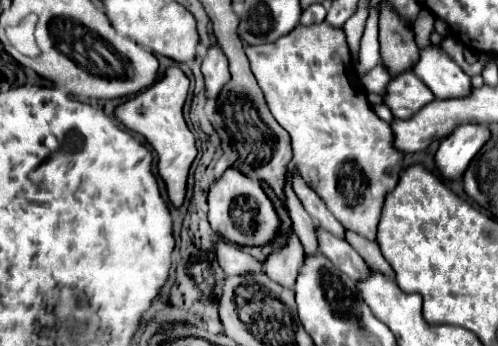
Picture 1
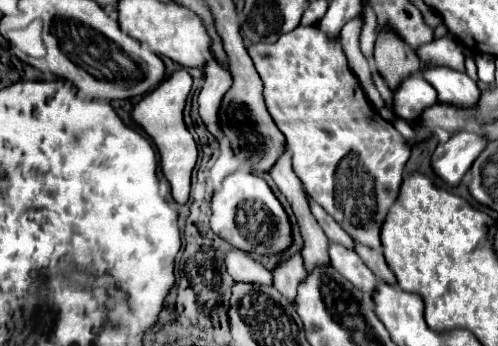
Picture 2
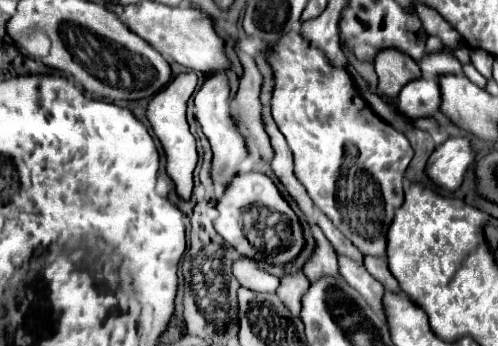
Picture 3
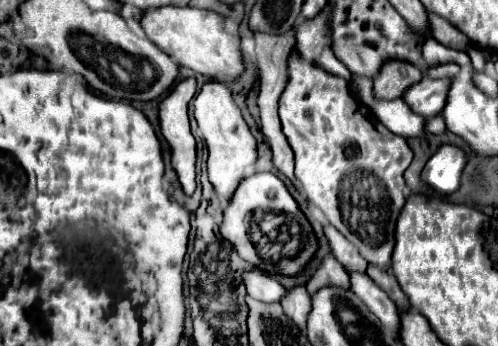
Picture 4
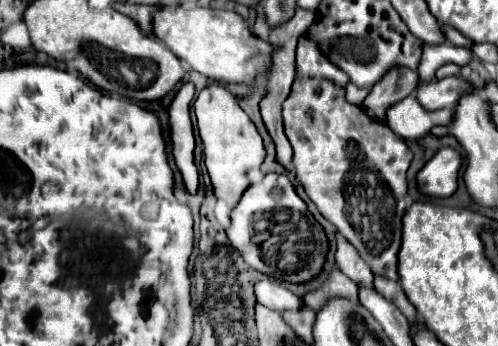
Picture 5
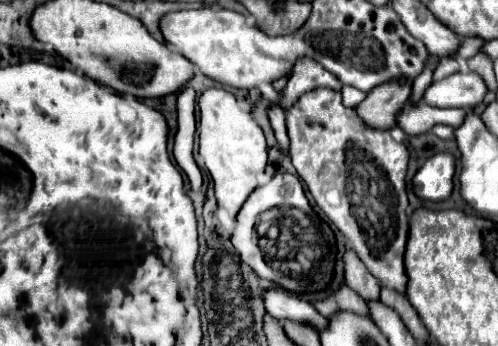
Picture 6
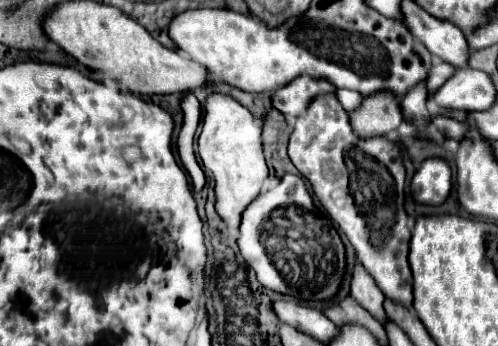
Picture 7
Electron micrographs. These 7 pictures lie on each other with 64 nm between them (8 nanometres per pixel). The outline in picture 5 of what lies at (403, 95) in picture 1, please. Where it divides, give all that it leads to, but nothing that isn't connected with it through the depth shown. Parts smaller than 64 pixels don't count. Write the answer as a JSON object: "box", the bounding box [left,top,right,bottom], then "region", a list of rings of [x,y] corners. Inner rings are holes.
{"box":[416,76,476,110],"region":[[[448,76],[442,80],[432,80],[430,84],[422,84],[416,88],[416,98],[426,110],[440,108],[456,108],[456,100],[460,100],[460,92],[474,92],[476,88],[458,76]]]}

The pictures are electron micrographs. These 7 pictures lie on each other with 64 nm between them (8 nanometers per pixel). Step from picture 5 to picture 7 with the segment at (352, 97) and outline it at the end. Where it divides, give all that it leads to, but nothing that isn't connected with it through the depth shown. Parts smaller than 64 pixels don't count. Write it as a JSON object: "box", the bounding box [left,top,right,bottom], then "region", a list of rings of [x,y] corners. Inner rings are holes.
{"box":[336,90,362,114],"region":[[[336,90],[336,98],[340,100],[340,104],[342,104],[342,108],[350,114],[350,112],[354,112],[356,108],[360,108],[360,104],[362,104],[362,96],[360,96],[360,92],[354,92],[354,90]]]}

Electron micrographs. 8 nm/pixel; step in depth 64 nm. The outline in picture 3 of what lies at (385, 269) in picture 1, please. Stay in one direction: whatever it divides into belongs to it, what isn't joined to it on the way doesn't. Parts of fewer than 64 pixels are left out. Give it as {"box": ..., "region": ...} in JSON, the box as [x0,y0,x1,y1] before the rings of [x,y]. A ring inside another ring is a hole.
{"box":[364,256,400,294],"region":[[[364,256],[364,266],[366,266],[366,270],[368,270],[372,276],[376,276],[376,280],[380,280],[380,282],[384,284],[384,290],[400,294],[398,282],[396,282],[396,278],[390,274],[386,260],[372,258],[372,256]]]}

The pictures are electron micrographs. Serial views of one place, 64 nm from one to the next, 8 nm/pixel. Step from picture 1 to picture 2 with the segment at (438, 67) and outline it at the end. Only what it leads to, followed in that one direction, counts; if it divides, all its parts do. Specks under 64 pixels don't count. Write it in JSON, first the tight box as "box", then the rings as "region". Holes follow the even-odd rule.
{"box":[424,68,480,104],"region":[[[428,68],[424,78],[438,92],[440,104],[476,104],[476,100],[480,100],[480,88],[464,72],[450,68]]]}

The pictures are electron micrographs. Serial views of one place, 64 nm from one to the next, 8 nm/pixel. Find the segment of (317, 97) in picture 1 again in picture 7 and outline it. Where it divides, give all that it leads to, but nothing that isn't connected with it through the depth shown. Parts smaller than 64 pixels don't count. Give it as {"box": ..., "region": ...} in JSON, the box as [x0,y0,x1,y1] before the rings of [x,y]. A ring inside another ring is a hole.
{"box":[288,94,412,308],"region":[[[324,94],[312,100],[310,108],[304,116],[294,122],[294,130],[290,134],[288,156],[292,164],[300,170],[300,174],[312,184],[314,194],[328,210],[332,220],[338,222],[342,232],[348,236],[350,244],[356,248],[358,262],[366,268],[368,274],[376,280],[376,286],[384,292],[386,298],[392,302],[402,304],[404,308],[412,308],[412,270],[408,264],[408,242],[410,242],[410,228],[408,216],[404,210],[404,178],[406,170],[402,164],[400,148],[390,142],[388,138],[368,138],[362,140],[352,132],[348,122],[348,114],[332,94]]]}

